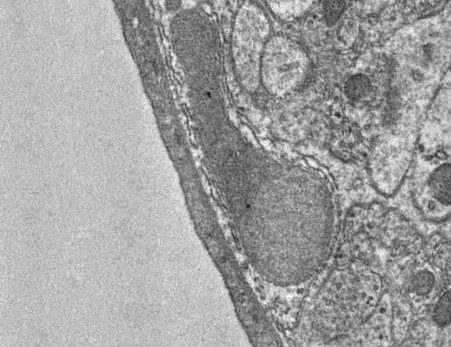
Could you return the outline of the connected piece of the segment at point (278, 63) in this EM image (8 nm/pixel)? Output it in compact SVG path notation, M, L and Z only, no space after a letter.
M272 33L261 58L261 83L273 97L284 97L303 88L312 73L312 63L300 40Z

